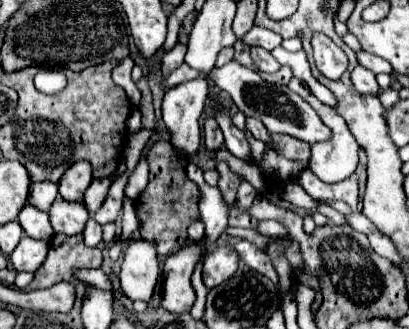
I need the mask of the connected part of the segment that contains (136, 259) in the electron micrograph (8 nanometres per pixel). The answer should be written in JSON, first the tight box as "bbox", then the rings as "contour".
{"bbox":[119,238,159,302],"contour":[[[137,238],[127,244],[119,272],[121,290],[131,300],[149,302],[159,276],[157,248],[153,240]]]}

